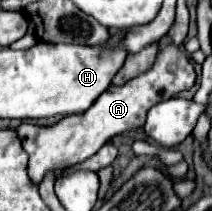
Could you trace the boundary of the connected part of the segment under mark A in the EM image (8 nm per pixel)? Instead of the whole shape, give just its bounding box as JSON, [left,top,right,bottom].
[16,37,196,185]

